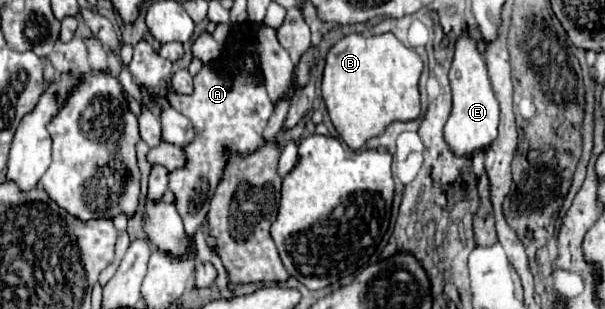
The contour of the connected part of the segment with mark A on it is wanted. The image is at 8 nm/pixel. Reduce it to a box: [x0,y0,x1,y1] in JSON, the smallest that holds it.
[166,29,274,241]

